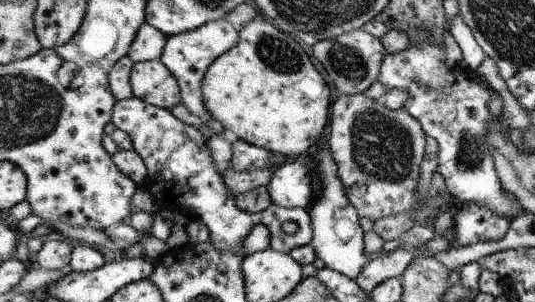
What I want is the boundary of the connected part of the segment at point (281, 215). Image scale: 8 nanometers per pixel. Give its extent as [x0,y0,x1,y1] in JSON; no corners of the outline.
[114,97,312,254]

